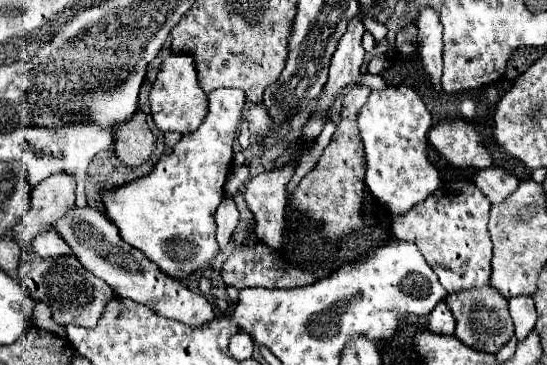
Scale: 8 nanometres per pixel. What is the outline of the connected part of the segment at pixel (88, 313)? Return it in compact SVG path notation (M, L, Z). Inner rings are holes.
M24 252L24 260L18 274L28 294L38 302L48 304L54 322L60 326L76 324L92 328L98 322L98 316L102 314L102 308L112 292L112 288L104 280L98 280L92 272L86 272L86 268L82 268L76 256L40 258Z

